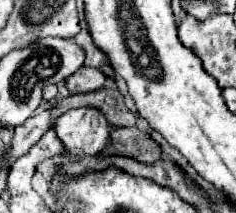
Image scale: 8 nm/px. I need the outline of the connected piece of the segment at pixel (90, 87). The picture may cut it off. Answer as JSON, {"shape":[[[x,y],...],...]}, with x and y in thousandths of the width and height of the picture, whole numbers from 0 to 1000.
{"shape":[[[343,315],[318,352],[301,352],[275,380],[275,408],[292,418],[292,437],[377,437],[436,408],[436,390],[445,390],[445,352],[419,324]]]}

